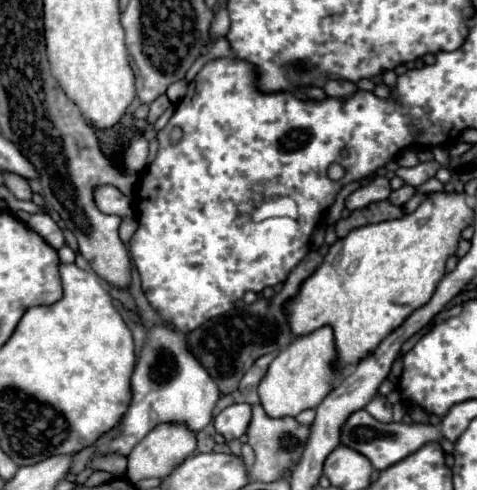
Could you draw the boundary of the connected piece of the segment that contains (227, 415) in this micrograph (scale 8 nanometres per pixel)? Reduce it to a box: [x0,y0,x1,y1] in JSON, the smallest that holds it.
[215,404,251,442]

